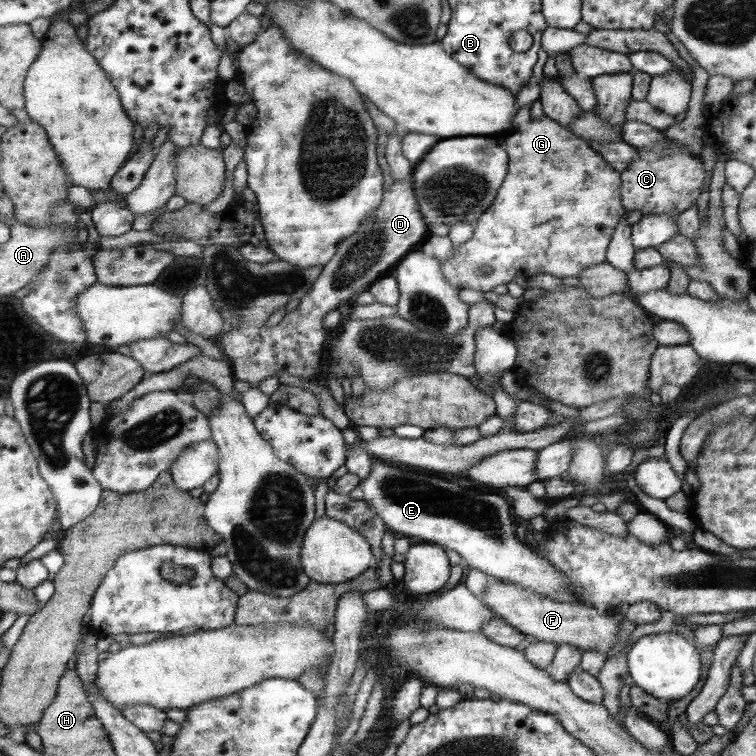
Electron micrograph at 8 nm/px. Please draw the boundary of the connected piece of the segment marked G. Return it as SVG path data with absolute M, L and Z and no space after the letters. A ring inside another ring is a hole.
M541 116L541 118L530 119L529 126L521 132L512 130L506 133L504 148L507 150L507 156L510 156L509 167L507 167L507 176L503 179L498 192L495 195L495 200L491 206L483 212L481 216L473 223L474 229L471 238L460 244L459 247L452 248L452 254L447 261L440 261L443 276L459 290L463 288L472 288L479 292L487 292L495 286L506 285L515 278L515 276L524 276L527 279L535 274L551 274L555 278L567 278L572 276L578 278L586 268L606 262L606 250L611 240L611 235L615 230L619 221L623 219L626 210L622 208L621 202L621 176L620 174L606 161L601 158L601 155L595 150L589 148L588 141L579 139L579 136L574 136L567 128L563 128L561 124L557 124L555 120ZM479 266L487 266L486 270L478 269Z

